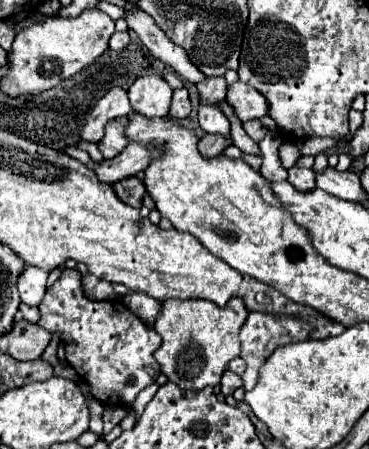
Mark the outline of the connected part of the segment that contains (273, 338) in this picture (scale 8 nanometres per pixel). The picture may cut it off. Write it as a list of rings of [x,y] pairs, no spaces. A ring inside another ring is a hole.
[[[250,312],[248,320],[244,322],[240,330],[240,342],[242,342],[242,360],[246,362],[246,372],[242,374],[244,390],[254,388],[260,376],[260,366],[268,360],[268,356],[290,342],[302,342],[302,340],[324,340],[330,336],[342,334],[346,328],[330,318],[314,318],[314,320],[302,320],[298,316],[270,316],[268,312]]]

